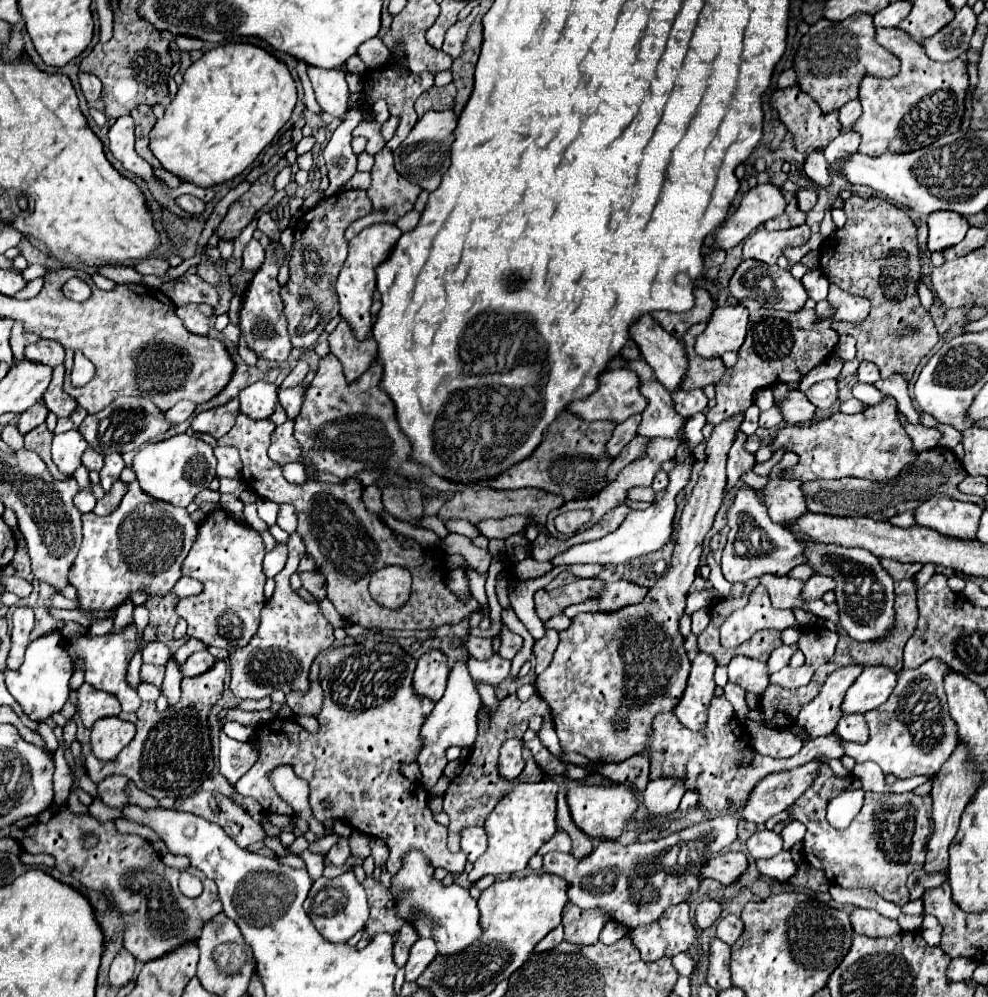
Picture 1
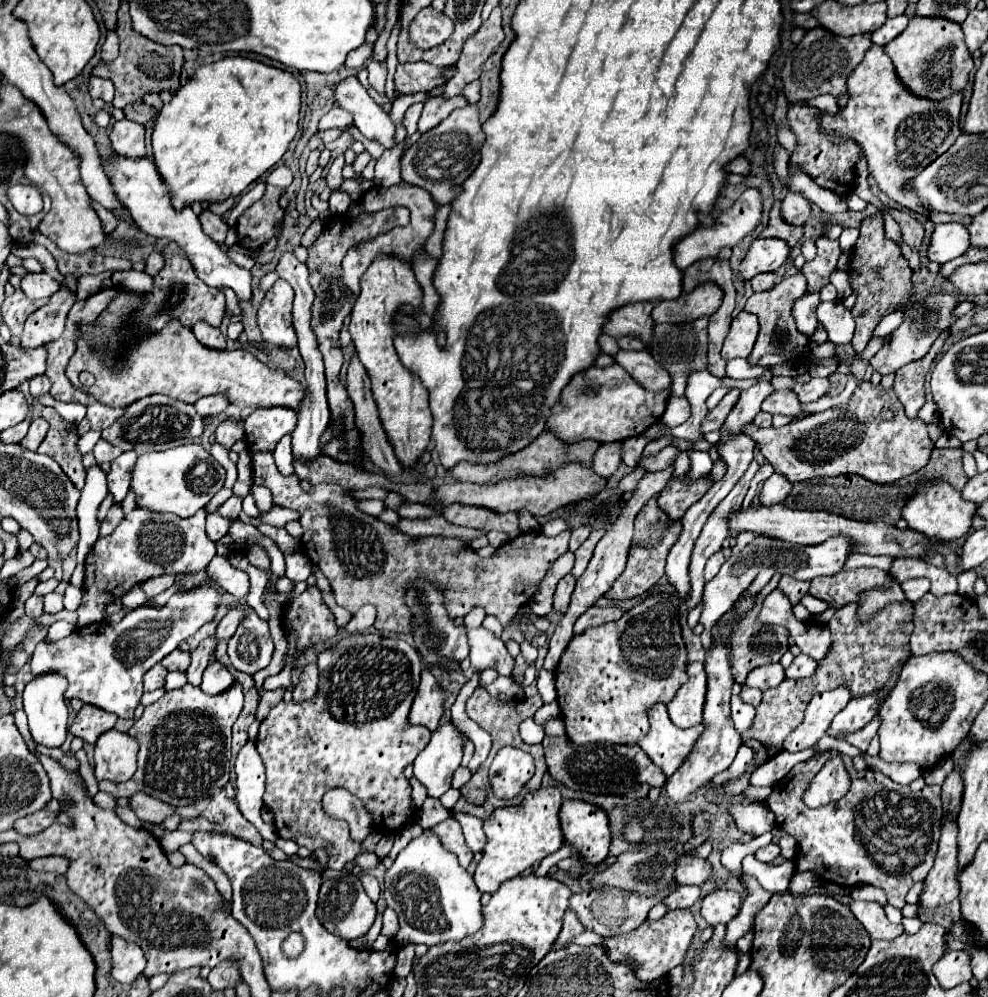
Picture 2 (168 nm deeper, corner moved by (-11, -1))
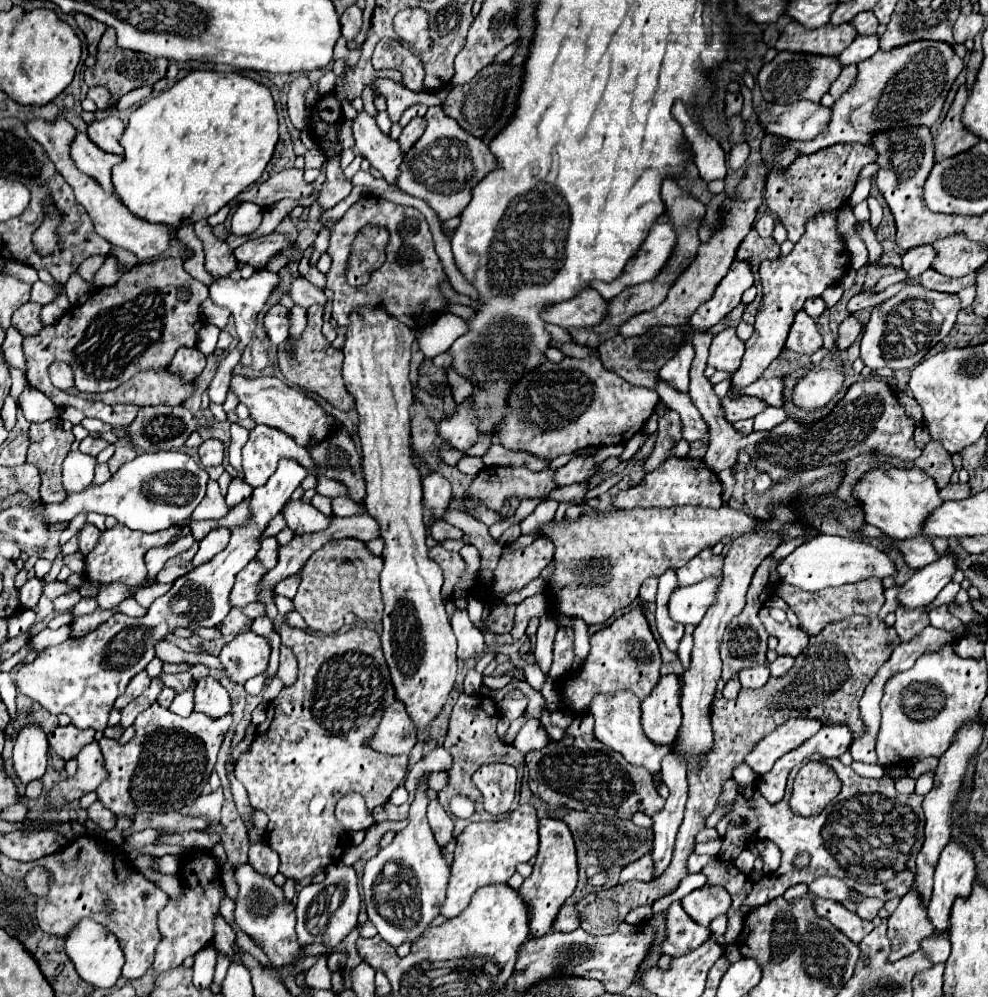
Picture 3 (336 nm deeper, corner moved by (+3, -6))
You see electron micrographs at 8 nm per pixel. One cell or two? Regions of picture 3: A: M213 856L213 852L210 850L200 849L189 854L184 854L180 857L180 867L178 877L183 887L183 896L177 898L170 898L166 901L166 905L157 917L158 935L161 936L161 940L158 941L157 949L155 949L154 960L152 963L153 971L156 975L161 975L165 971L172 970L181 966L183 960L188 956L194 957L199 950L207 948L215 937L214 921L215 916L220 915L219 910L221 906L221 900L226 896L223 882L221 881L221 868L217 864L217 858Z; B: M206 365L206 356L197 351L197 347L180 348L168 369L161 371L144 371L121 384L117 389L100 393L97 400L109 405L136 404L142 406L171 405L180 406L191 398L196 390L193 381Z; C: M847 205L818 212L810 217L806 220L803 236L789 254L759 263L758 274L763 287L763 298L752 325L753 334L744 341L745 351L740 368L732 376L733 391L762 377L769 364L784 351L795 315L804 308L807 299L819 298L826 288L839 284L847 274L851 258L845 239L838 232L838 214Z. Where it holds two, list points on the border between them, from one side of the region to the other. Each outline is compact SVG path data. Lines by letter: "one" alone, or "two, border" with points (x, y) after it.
A: one
B: two, border (168, 369), (180, 382), (192, 383)
C: one

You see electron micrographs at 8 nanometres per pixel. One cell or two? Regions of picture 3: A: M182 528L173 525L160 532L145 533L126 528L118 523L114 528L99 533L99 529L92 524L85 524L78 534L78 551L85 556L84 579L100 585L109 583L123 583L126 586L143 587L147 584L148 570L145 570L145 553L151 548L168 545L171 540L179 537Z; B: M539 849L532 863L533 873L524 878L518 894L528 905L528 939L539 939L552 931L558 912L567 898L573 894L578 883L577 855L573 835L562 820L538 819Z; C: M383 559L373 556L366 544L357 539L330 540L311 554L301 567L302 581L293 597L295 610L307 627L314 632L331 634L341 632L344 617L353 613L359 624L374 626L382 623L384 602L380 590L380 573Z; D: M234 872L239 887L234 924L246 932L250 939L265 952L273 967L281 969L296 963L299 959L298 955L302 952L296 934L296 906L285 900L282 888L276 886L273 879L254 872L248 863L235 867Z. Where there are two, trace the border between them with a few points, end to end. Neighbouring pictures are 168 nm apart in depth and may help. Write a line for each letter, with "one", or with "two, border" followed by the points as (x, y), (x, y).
A: two, border (101, 533), (94, 548), (85, 556)
B: one
C: one
D: one

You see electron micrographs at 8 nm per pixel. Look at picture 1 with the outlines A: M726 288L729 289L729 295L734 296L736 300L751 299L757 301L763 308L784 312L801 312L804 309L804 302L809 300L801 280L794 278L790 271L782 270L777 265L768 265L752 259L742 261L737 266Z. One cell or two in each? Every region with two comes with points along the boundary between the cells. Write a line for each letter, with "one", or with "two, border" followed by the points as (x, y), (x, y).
A: one

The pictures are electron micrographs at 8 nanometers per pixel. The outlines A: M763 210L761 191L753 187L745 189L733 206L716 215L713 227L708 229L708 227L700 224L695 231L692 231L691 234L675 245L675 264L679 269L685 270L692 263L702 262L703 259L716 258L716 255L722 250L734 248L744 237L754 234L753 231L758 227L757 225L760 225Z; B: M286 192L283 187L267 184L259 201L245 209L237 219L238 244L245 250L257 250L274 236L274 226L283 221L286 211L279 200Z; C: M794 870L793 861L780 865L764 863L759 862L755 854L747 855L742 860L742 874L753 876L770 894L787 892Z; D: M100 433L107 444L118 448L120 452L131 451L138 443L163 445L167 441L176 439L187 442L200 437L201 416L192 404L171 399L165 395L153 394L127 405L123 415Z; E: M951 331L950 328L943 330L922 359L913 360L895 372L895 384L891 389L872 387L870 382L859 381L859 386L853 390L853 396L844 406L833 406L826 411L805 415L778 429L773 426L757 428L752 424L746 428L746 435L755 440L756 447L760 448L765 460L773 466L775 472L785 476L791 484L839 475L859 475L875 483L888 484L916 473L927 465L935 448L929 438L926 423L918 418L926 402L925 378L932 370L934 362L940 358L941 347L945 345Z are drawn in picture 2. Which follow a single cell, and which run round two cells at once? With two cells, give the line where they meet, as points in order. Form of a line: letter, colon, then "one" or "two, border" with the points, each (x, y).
A: one
B: one
C: one
D: one
E: two, border (892, 388), (892, 391), (902, 405), (904, 413), (910, 418), (917, 418)

